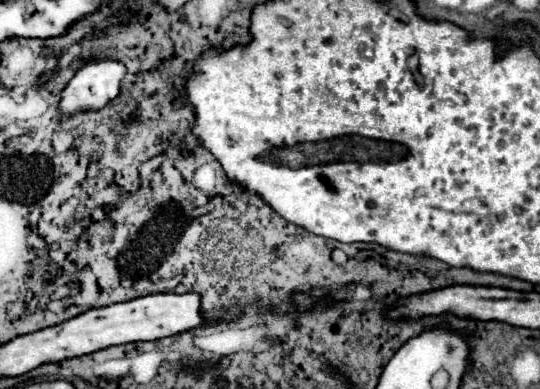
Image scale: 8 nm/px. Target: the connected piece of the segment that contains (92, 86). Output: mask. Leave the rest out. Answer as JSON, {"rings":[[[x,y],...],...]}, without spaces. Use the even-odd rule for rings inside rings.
{"rings":[[[90,56],[86,60],[82,60],[82,64],[76,70],[76,74],[72,76],[72,80],[60,92],[60,102],[58,102],[60,114],[62,116],[72,116],[72,112],[80,114],[80,112],[98,112],[98,110],[102,110],[108,102],[118,98],[120,82],[122,82],[124,76],[126,76],[126,66],[118,60],[110,60],[110,58],[100,60],[96,56]]]}

